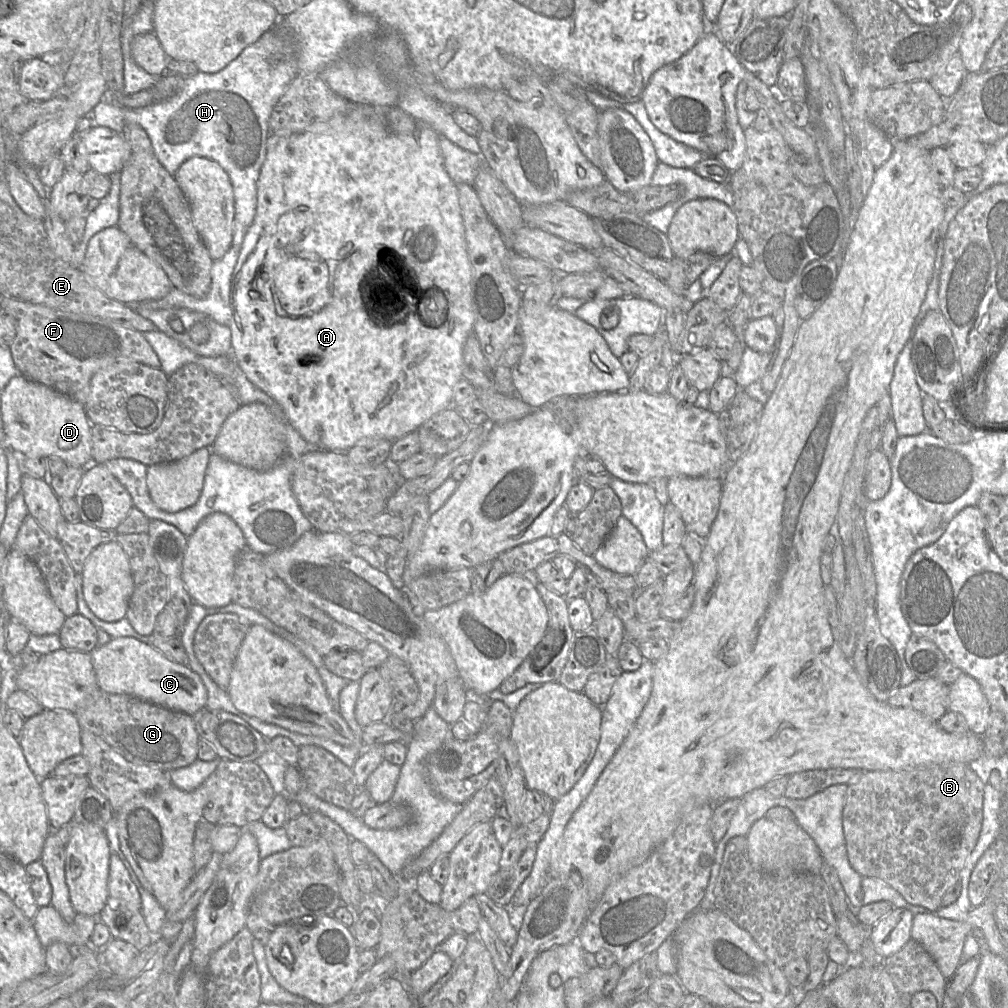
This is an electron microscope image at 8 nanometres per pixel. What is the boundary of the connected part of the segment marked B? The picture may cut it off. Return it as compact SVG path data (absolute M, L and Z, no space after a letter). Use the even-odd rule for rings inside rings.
M957 762L904 770L863 772L856 782L848 785L842 813L843 831L850 865L862 876L877 877L884 880L896 889L907 902L923 906L930 912L936 912L941 907L942 898L947 890L959 881L960 872L977 844L983 821L983 796L983 782L966 763Z

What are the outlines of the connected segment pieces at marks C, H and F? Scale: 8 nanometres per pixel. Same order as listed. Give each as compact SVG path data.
M133 637L112 638L105 645L98 645L90 652L92 665L96 674L98 687L111 694L123 694L137 697L173 711L188 715L204 709L207 703L207 689L200 676L187 665L168 659L151 645Z
M279 18L276 25L266 31L255 43L246 47L236 59L231 61L221 71L217 73L199 71L192 76L184 77L181 90L165 101L143 108L132 109L113 103L110 97L106 97L95 106L91 113L91 118L95 125L110 128L118 133L123 133L127 123L140 125L149 136L158 160L170 174L175 175L182 163L189 158L205 157L216 161L222 166L227 172L233 187L235 202L233 240L227 253L221 259L213 262L211 288L208 294L204 298L196 298L172 287L171 291L162 299L139 303L142 308L151 310L190 309L204 313L217 323L230 327L233 314L232 275L241 252L244 237L256 214L257 183L267 154L270 116L276 103L299 74L295 42L292 36L285 32L281 19Z
M1 296L1 299L2 308L7 310L17 321L16 336L9 349L19 372L26 378L50 387L83 406L89 393L92 376L114 363L138 362L153 368L161 368L157 354L142 332L99 317L54 310L44 305L13 299L10 296Z

